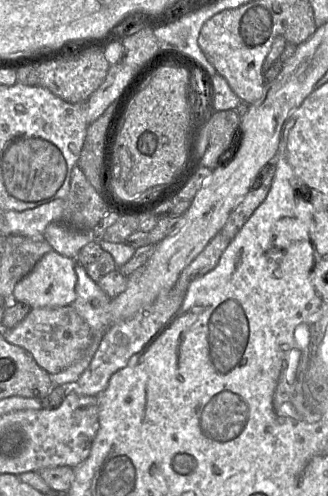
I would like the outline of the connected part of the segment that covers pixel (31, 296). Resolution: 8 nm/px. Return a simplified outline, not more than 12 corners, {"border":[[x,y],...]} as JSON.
{"border":[[45,254],[20,280],[13,301],[31,308],[76,299],[76,260]]}

